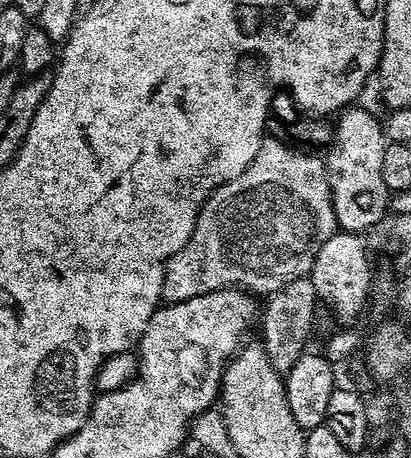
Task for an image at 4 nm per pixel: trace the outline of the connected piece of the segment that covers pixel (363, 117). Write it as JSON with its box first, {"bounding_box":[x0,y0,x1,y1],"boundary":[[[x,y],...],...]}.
{"bounding_box":[326,106,390,234],"boundary":[[[349,106],[339,113],[340,121],[335,121],[334,139],[327,149],[329,152],[326,155],[326,167],[337,225],[345,232],[364,234],[367,233],[367,228],[375,229],[389,211],[390,191],[382,178],[382,158],[386,145],[383,123],[379,119],[376,121],[366,109],[356,107]]]}

